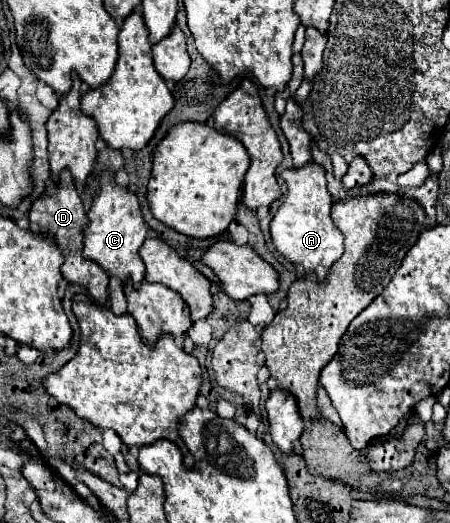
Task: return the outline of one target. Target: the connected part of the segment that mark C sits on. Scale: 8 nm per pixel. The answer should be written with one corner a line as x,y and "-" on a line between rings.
110,171
102,173
100,191
92,201
92,207
88,211
88,227
84,229
84,259
98,263
108,275
120,279
122,285
132,283
134,287
140,287
140,283
144,281
144,263
138,255
138,249
142,247
146,235
148,227
142,219
136,195
120,187

